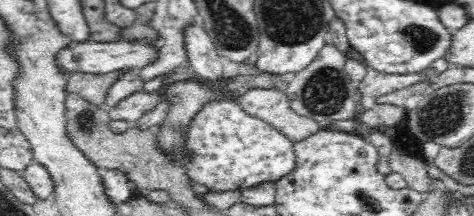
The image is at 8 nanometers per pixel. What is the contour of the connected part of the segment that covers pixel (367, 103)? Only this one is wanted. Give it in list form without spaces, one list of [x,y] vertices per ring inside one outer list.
[[[367,67],[367,76],[358,88],[360,102],[366,109],[372,109],[377,104],[378,98],[396,90],[404,89],[418,82],[425,82],[422,73],[418,74],[385,74],[372,67]]]

